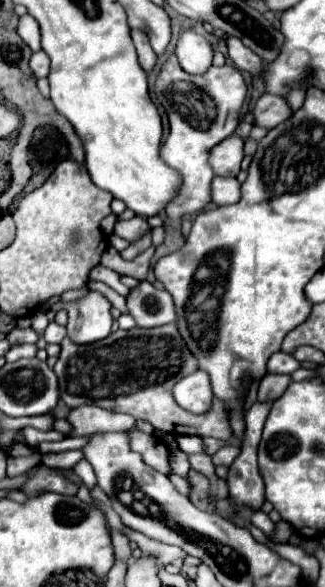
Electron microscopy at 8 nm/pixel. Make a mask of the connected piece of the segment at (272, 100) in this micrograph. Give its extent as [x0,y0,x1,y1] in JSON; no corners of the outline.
[253,94,291,130]

